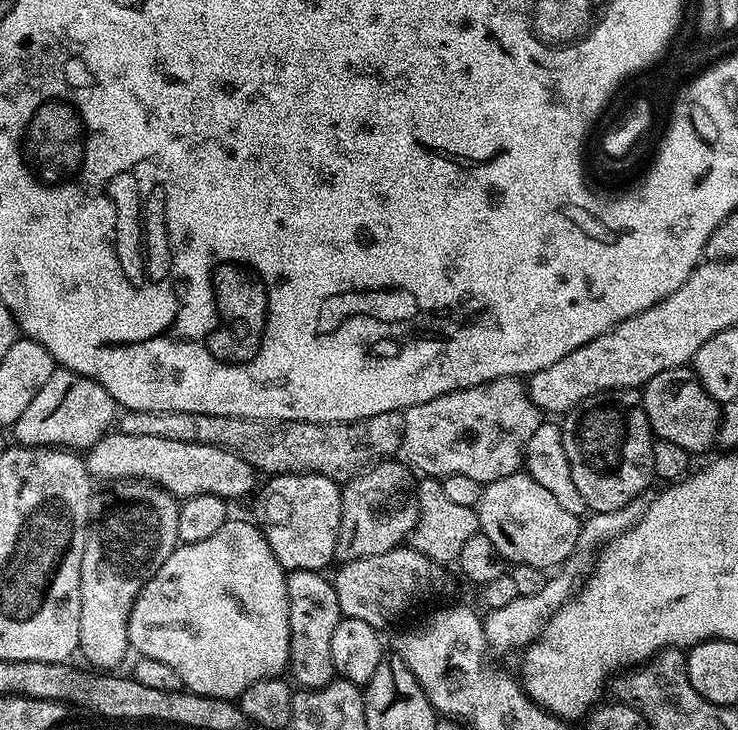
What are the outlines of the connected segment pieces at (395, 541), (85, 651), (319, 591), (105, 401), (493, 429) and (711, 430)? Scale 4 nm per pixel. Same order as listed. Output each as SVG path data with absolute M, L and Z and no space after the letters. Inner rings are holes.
M389 458L365 468L341 487L342 518L336 543L337 561L386 554L391 548L401 547L411 537L420 513L412 476L413 469L407 463Z
M117 480L109 483L105 492L97 491L92 498L92 510L88 514L88 533L86 534L86 546L82 554L82 574L80 575L80 646L79 655L85 656L90 663L94 664L98 670L116 670L124 660L124 655L129 655L130 645L128 643L128 619L132 613L134 602L138 594L144 589L144 584L155 572L160 569L162 562L170 558L170 554L180 544L178 534L178 514L180 504L177 497L170 495L165 488L159 488L157 484L151 484L149 480Z
M294 570L288 572L286 590L288 591L288 609L290 610L290 658L287 671L297 680L301 689L321 688L337 679L334 658L330 658L330 638L342 619L338 606L336 585L324 577L323 571Z
M57 367L50 382L46 382L46 386L34 394L22 418L16 420L15 443L30 448L87 450L108 435L117 416L116 399L102 385L68 368Z
M515 376L430 398L430 402L403 409L403 414L402 456L417 473L424 472L420 474L428 478L466 474L482 485L521 471L526 442L542 423L542 413L530 398L527 383Z
M691 367L671 368L662 370L662 374L654 374L654 378L642 385L642 399L656 440L675 442L689 454L704 452L711 444L717 443L721 405L702 386Z

